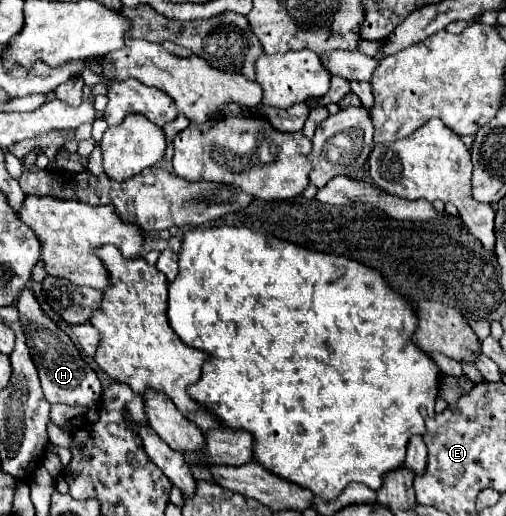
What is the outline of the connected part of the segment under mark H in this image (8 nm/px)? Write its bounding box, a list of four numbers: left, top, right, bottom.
[16,288,102,406]

